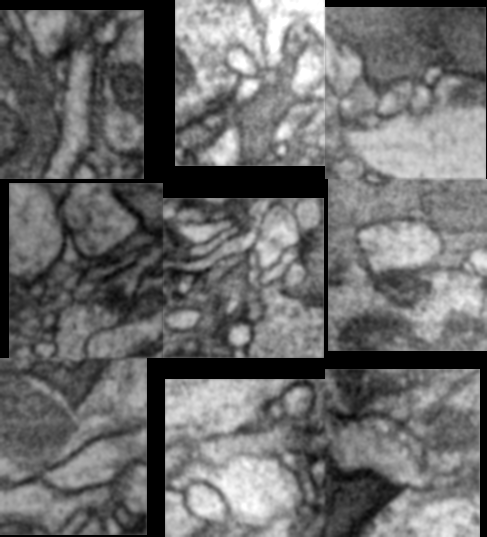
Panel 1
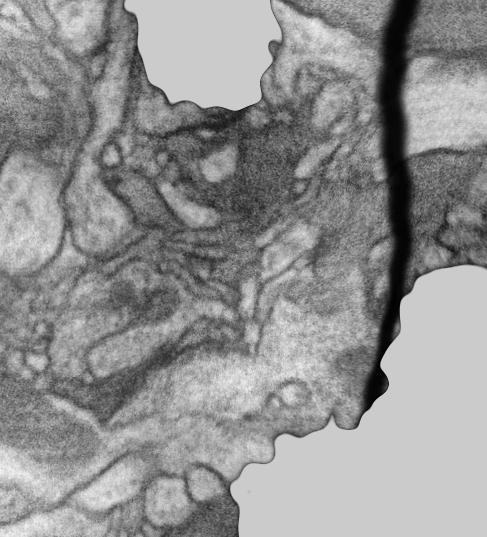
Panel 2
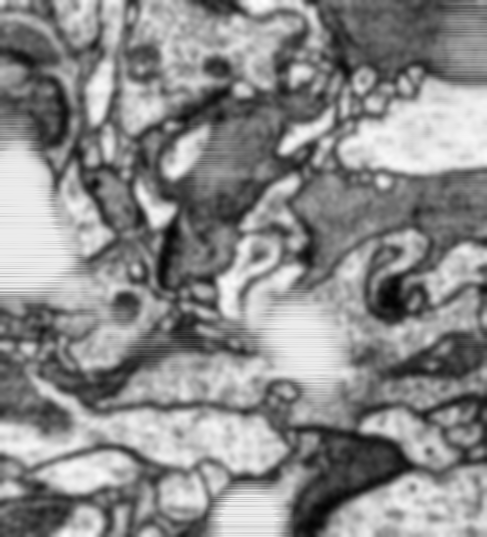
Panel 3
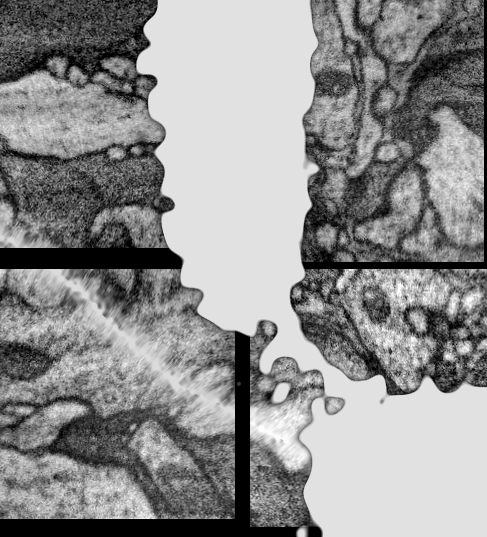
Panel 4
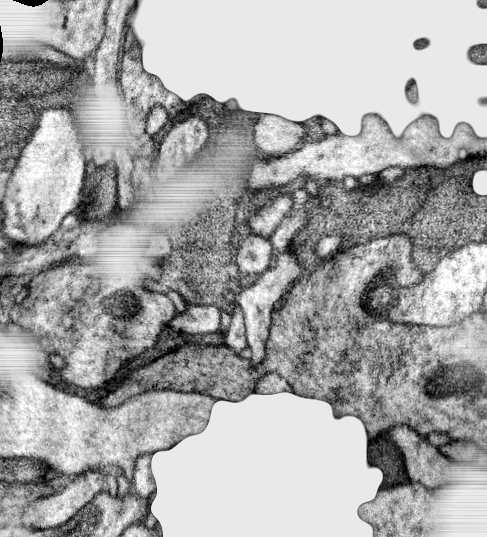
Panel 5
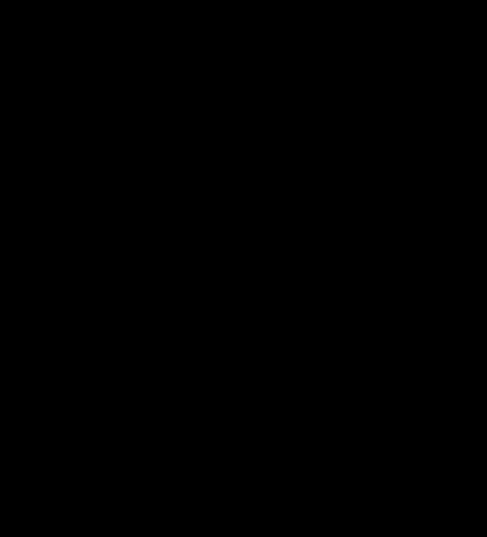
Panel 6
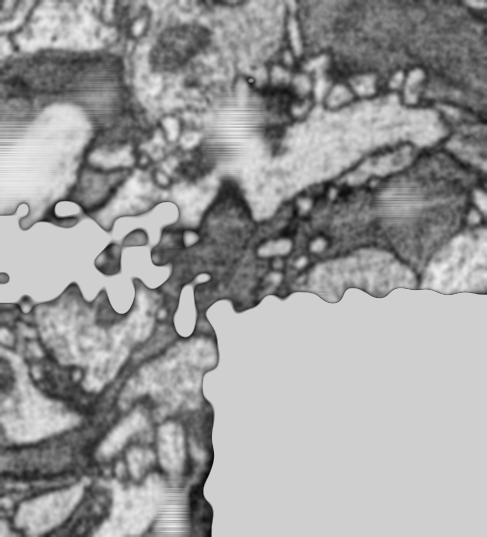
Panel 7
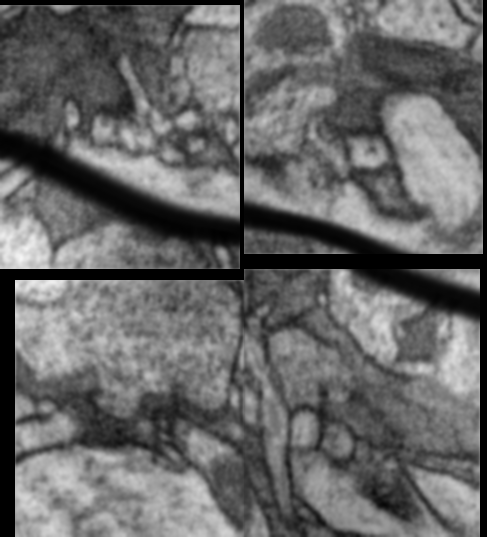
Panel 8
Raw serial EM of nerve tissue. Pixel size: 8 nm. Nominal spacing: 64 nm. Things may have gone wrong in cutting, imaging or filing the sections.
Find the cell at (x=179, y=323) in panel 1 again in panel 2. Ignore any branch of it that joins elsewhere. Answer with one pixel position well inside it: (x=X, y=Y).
(x=168, y=308)

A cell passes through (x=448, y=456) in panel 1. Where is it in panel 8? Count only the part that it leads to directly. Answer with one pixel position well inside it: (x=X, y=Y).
(x=19, y=405)

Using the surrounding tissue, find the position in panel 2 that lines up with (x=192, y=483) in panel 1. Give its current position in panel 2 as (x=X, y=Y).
(x=194, y=469)

